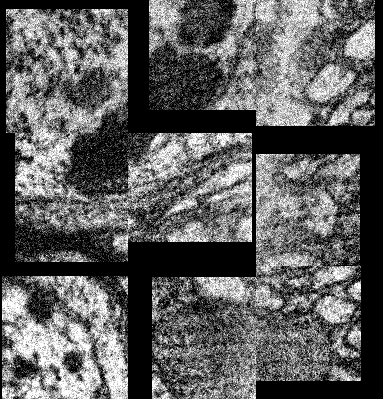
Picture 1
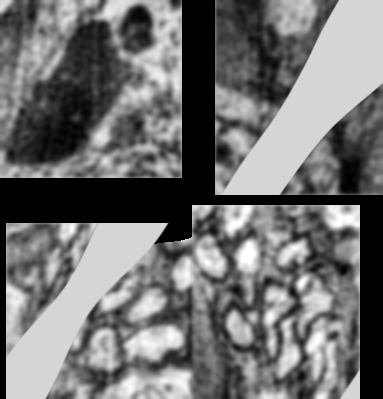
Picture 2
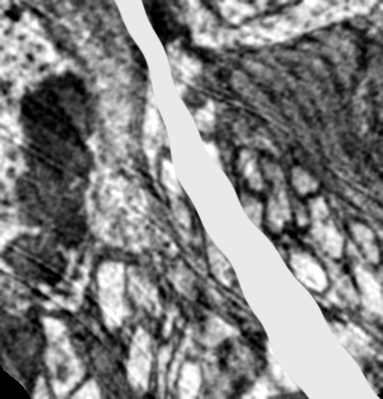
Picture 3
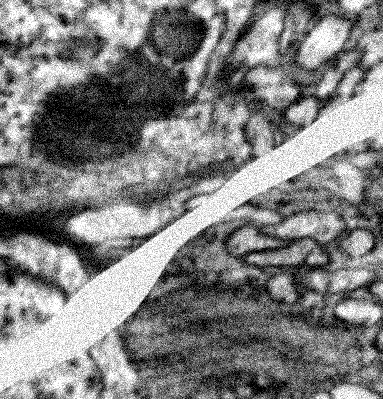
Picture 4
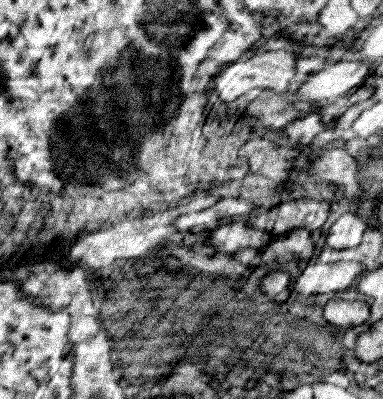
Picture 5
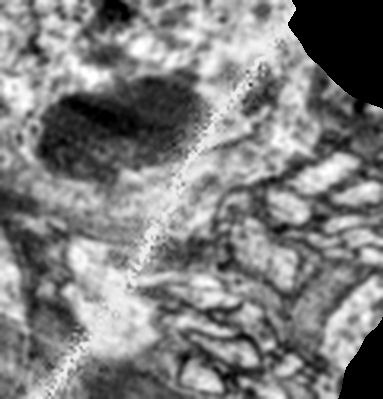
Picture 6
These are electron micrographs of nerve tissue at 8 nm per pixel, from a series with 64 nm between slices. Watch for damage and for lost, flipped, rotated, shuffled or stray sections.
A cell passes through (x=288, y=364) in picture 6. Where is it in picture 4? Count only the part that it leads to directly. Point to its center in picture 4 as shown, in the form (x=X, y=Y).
(x=361, y=241)

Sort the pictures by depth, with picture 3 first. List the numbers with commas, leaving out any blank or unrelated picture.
3, 5, 4, 1, 2, 6

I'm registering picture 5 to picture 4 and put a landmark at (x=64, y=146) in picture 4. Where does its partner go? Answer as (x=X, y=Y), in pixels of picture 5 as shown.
(x=80, y=169)

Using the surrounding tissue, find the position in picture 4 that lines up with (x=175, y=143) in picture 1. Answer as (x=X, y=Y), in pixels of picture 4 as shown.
(x=166, y=146)

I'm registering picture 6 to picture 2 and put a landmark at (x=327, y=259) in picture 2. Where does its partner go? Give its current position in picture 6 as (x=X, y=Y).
(x=287, y=339)

